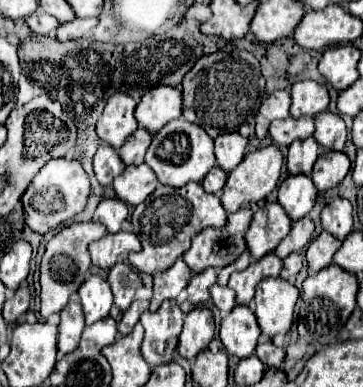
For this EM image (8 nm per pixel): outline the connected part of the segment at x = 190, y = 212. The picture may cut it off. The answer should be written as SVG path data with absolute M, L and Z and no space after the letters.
M189 182L183 188L157 186L157 190L149 198L151 202L137 204L131 214L133 232L139 236L143 250L137 254L129 254L129 262L143 274L165 272L191 246L191 238L197 232L209 226L221 228L227 220L221 200L215 194L205 192L199 182Z

